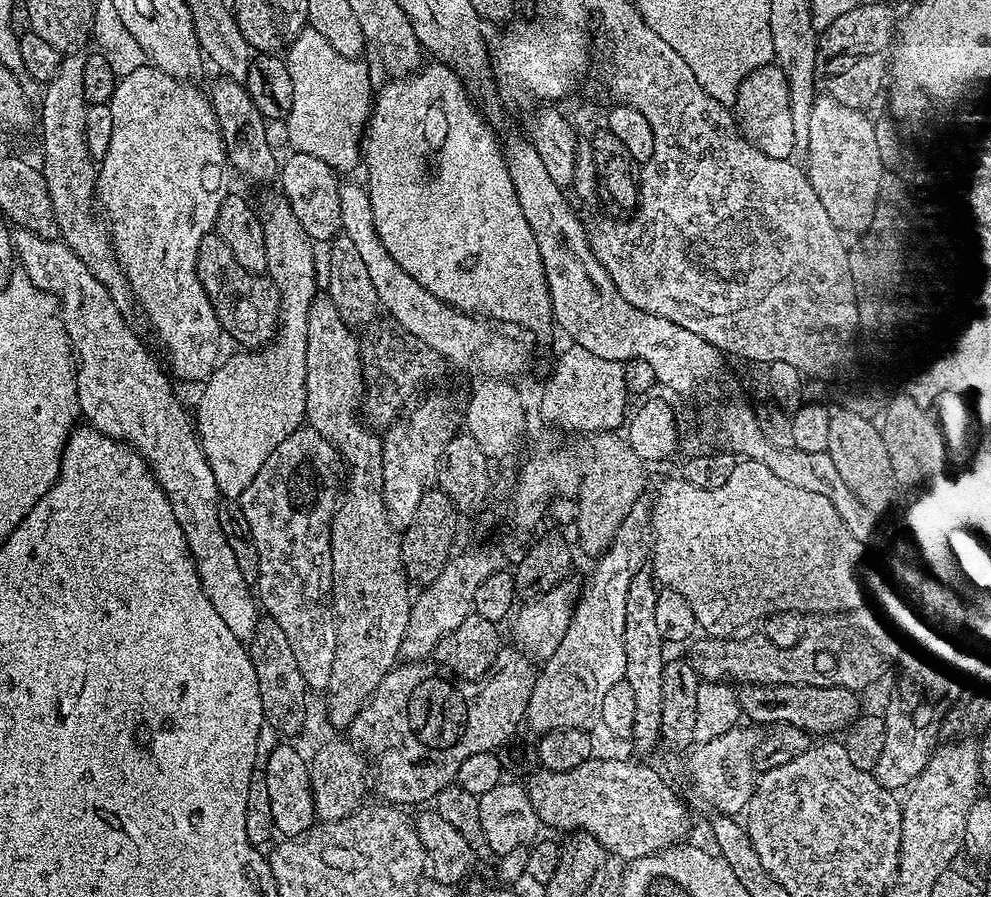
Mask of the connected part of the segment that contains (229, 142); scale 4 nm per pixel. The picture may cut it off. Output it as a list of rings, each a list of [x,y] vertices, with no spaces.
[[[221,74],[216,78],[217,80],[212,84],[212,92],[207,93],[207,98],[212,104],[214,118],[220,127],[229,165],[254,182],[266,182],[270,179],[273,181],[280,164],[270,148],[269,125],[265,121],[264,115],[260,113],[258,106],[254,106],[247,87],[243,83],[230,80]]]

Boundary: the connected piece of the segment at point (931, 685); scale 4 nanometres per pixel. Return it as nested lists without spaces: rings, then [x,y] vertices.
[[[901,655],[898,660],[904,668],[912,668],[901,678],[896,692],[888,696],[888,705],[882,709],[886,726],[886,743],[874,769],[876,781],[883,788],[904,790],[918,778],[918,774],[928,765],[934,751],[932,742],[941,731],[948,709],[961,699],[959,679],[943,667],[924,664],[918,656]]]

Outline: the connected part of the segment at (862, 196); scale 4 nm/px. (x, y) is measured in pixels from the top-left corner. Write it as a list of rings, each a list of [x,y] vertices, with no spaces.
[[[823,94],[817,95],[810,110],[806,175],[826,214],[830,214],[830,222],[844,234],[867,232],[874,218],[880,183],[886,174],[878,154],[877,125],[864,116],[867,115],[861,109],[842,106]]]

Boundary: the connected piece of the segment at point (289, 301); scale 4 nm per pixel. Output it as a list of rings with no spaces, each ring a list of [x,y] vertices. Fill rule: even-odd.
[[[277,198],[264,208],[260,220],[264,231],[266,252],[266,276],[276,285],[280,292],[280,313],[278,327],[274,335],[263,346],[255,350],[240,350],[237,356],[225,359],[208,377],[203,385],[204,393],[194,410],[194,427],[200,437],[200,445],[206,454],[206,462],[210,462],[210,470],[214,470],[214,482],[218,486],[221,497],[239,498],[254,482],[258,470],[274,454],[274,450],[283,440],[290,438],[305,423],[306,410],[306,326],[310,314],[310,302],[318,294],[316,288],[316,256],[312,253],[313,241],[308,239],[306,230],[294,218],[294,210],[290,210],[287,200]]]

